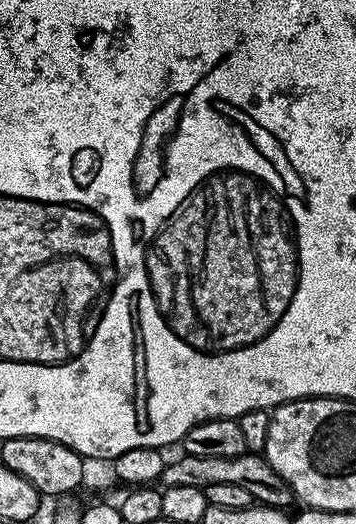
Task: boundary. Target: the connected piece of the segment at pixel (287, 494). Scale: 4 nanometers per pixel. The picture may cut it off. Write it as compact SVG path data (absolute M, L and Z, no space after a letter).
M245 453L234 457L198 457L197 455L181 454L165 466L159 477L164 487L174 485L194 485L195 487L209 487L210 485L242 485L246 493L252 495L257 504L265 507L291 508L294 496L290 485L278 477L278 473L268 464L267 459L260 453Z

